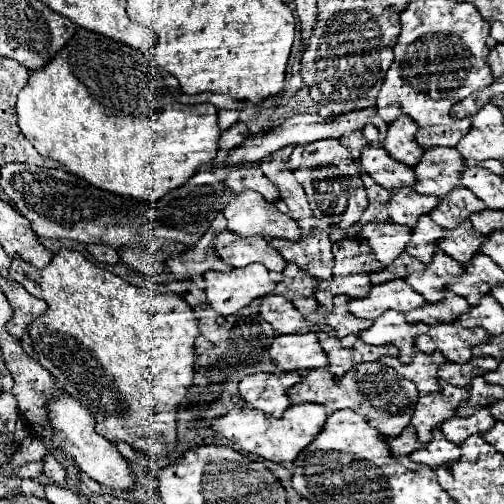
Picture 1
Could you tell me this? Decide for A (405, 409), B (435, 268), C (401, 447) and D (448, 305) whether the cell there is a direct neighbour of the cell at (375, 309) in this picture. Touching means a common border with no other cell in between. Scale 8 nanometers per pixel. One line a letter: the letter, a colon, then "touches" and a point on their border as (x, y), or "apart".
A: apart
B: touches (415, 290)
C: apart
D: touches (416, 308)

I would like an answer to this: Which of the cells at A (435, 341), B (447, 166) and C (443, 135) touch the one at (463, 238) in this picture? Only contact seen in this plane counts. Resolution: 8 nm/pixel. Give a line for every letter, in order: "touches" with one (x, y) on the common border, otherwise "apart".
A: apart
B: apart
C: apart

